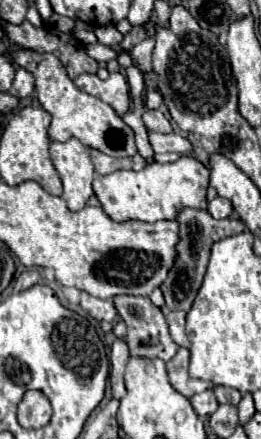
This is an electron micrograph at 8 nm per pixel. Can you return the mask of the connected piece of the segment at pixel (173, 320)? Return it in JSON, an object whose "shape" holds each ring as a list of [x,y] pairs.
{"shape":[[[172,310],[168,316],[168,326],[170,326],[170,336],[172,340],[178,344],[178,346],[184,346],[184,348],[190,348],[190,342],[188,342],[188,336],[184,332],[184,324],[186,324],[186,312],[182,310]]]}

